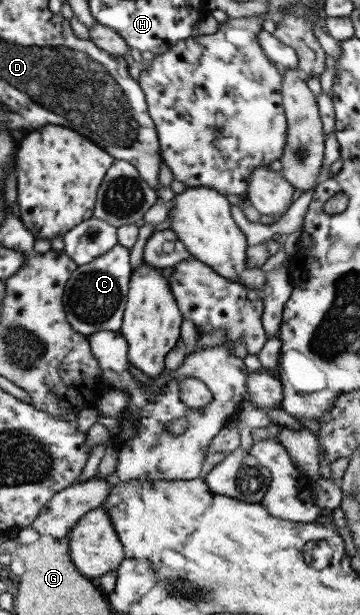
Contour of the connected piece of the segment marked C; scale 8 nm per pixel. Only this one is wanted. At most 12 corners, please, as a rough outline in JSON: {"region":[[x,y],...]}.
{"region":[[116,244],[77,266],[65,315],[87,337],[119,330],[131,274]]}

